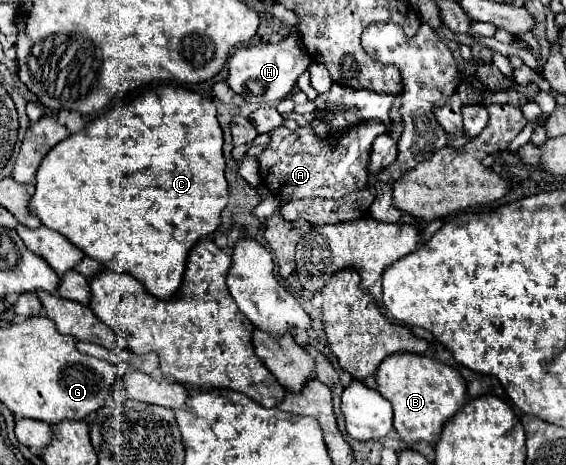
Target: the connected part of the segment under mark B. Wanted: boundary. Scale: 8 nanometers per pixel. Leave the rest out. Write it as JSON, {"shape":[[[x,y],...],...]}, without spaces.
{"shape":[[[394,353],[378,365],[374,379],[378,393],[392,403],[394,429],[408,447],[418,441],[434,445],[440,437],[444,421],[458,413],[466,403],[466,383],[462,375],[454,367],[428,355]]]}

